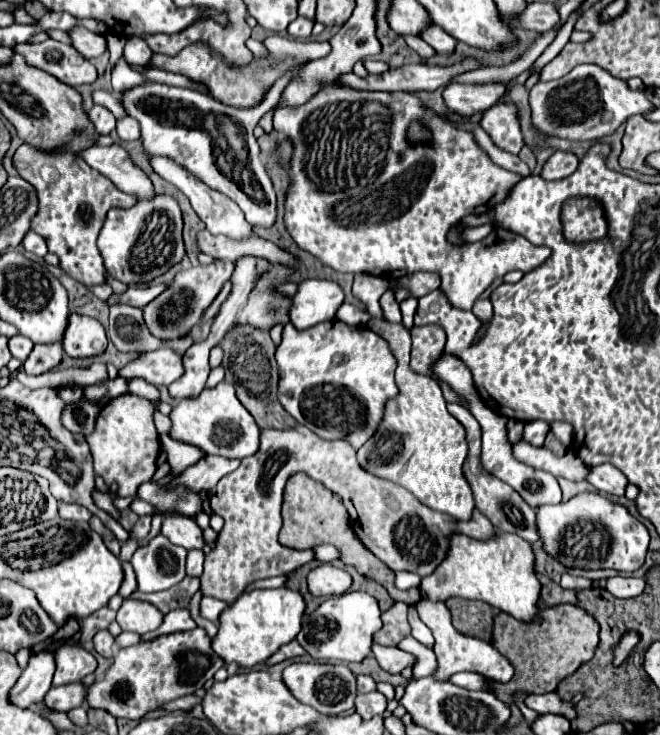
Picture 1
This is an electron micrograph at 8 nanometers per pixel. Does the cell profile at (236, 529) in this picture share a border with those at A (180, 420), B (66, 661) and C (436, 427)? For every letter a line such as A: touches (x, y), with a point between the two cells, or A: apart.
A: touches (258, 446)
B: apart
C: touches (410, 492)

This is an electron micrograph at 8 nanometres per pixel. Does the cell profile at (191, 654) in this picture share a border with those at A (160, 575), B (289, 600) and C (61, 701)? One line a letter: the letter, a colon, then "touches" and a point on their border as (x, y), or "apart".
A: apart
B: touches (216, 653)
C: touches (85, 696)

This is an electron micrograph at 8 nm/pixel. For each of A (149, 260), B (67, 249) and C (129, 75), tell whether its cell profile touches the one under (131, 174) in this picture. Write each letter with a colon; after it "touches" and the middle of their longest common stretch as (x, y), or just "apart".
A: touches (148, 198)
B: touches (107, 177)
C: apart

